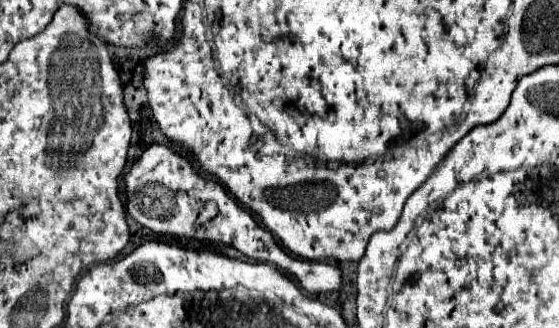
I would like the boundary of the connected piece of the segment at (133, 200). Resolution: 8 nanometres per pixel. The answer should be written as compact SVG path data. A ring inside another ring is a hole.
M150 145L144 155L132 165L130 173L124 177L126 181L126 197L128 197L128 213L142 225L162 235L176 235L196 241L222 241L246 257L272 263L286 275L294 275L302 289L308 293L332 293L342 287L342 271L324 261L308 261L300 257L292 257L286 253L270 231L262 229L250 211L240 207L214 179L202 177L180 151L166 145Z

